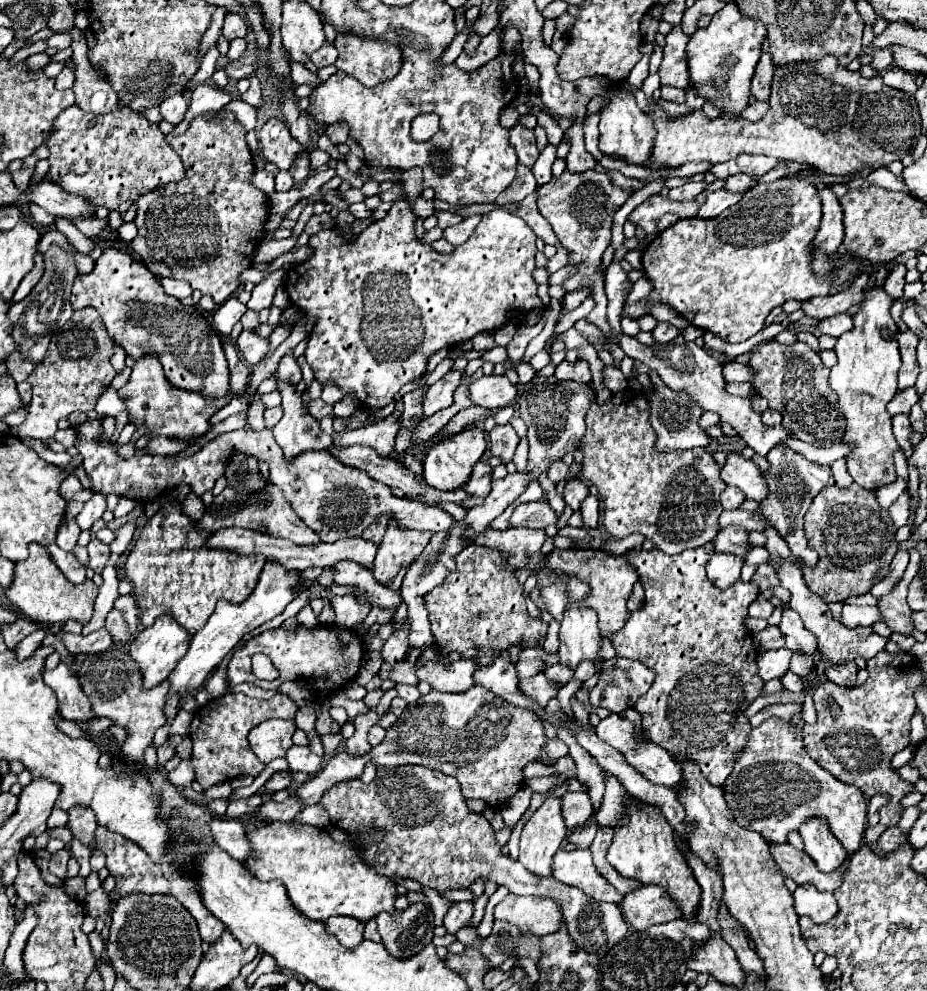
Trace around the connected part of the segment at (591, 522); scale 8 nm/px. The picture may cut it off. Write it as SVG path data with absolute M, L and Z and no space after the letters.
M586 496L582 500L582 506L580 506L580 512L582 512L582 520L584 524L588 524L590 528L596 528L598 526L598 498L596 496Z

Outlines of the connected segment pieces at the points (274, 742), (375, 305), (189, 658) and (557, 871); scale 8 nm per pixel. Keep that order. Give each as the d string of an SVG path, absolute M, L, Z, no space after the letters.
M269 719L256 726L256 732L250 732L248 740L262 764L268 764L274 758L286 756L286 750L292 746L292 734L296 730L293 720Z
M422 168L402 172L402 188L406 200L394 202L390 212L382 220L372 222L354 242L346 242L336 228L314 234L310 238L314 254L306 262L292 266L286 276L286 290L292 304L304 314L318 318L306 348L306 360L314 378L322 384L336 384L364 408L384 408L390 404L406 382L426 372L428 358L440 348L472 340L478 332L494 332L508 322L508 314L516 312L522 316L534 308L544 308L532 278L536 268L536 234L520 216L504 208L492 210L482 216L474 234L452 254L438 254L432 246L420 244L414 228L406 226L418 218L410 210L410 204L422 194Z
M266 558L266 564L262 568L262 574L258 578L254 592L242 604L218 600L216 610L208 618L206 626L194 634L192 644L188 648L188 654L178 662L174 672L168 676L168 682L170 682L168 698L172 694L186 696L186 694L192 694L194 690L198 690L206 682L212 668L216 668L222 662L222 658L242 640L244 634L252 632L254 628L262 626L264 622L268 622L274 616L284 612L284 608L294 600L296 586L298 586L298 576L290 574L290 570L284 568L282 564L278 564L276 558Z
M590 848L574 850L574 852L558 850L554 864L552 864L552 876L568 886L576 886L576 888L584 890L596 902L620 904L624 898L622 894L616 892L616 888L612 884L608 884L600 876L596 866L592 864Z

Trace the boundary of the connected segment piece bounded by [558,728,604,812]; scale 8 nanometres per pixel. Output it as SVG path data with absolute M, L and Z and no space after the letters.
M558 728L558 738L570 748L570 756L576 762L578 768L578 780L586 782L590 786L588 794L590 798L594 798L594 812L598 812L602 794L604 794L604 778L602 778L602 768L598 766L598 762L584 750L578 746L578 742L574 740L574 736L570 736L568 732L562 732L562 728Z

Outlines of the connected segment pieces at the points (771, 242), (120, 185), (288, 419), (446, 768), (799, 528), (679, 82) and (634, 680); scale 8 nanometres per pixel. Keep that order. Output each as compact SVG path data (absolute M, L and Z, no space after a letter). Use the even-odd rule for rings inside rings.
M796 174L774 180L770 184L758 184L752 190L744 194L744 198L724 210L720 216L712 220L702 218L686 218L678 220L668 230L660 232L642 252L642 272L650 280L652 290L646 298L642 298L636 306L626 306L622 310L622 316L628 316L632 320L638 320L646 314L650 314L648 304L666 304L674 308L682 318L686 318L692 326L702 328L706 332L712 332L720 336L726 342L744 342L756 332L764 328L766 316L772 312L772 308L784 304L786 300L810 300L814 296L832 296L836 292L846 290L862 272L872 274L872 266L866 262L866 258L858 256L838 256L832 262L832 270L824 276L816 276L810 262L810 244L820 228L820 198L816 186L812 186L806 178L800 178ZM844 262L860 262L862 270L850 276L840 288L834 288L836 272Z
M70 106L56 118L56 128L50 134L46 146L50 148L50 178L66 192L78 194L90 204L106 206L108 210L118 208L126 200L134 202L142 194L148 194L170 182L180 182L186 174L180 156L164 140L160 128L148 122L140 112L132 112L130 108L118 108L108 114L92 114L80 110L78 106Z
M278 380L276 390L282 394L284 416L272 432L276 442L284 450L286 460L292 460L294 456L298 456L298 452L326 450L332 444L332 438L322 432L320 424L312 416L304 412L302 398L296 392L296 386Z
M474 686L462 694L442 694L432 690L428 696L406 706L398 722L386 732L382 744L356 758L338 752L326 762L322 772L296 788L296 796L302 806L318 804L322 792L330 790L332 784L360 778L366 762L374 760L378 768L420 764L440 770L460 782L464 798L480 798L488 806L498 806L508 802L520 790L524 782L524 766L542 760L544 744L546 736L540 720L534 720L534 716L522 708L514 708L514 704L506 704L506 700L484 686Z
M778 446L772 448L772 452L766 456L770 468L762 472L766 484L768 484L768 496L762 500L762 514L772 522L776 532L786 540L790 552L794 556L802 556L806 566L814 566L818 562L818 552L810 550L804 538L804 514L808 512L814 496L824 488L834 484L834 476L830 472L830 466L820 466L816 462L810 462L802 454L794 452L792 448Z
M674 26L672 32L666 36L664 60L658 70L662 84L670 84L676 88L686 88L690 84L690 72L688 72L688 60L686 60L688 40L690 36L682 32L682 26Z
M614 658L604 662L603 673L590 691L590 704L606 708L614 714L632 708L636 700L648 692L654 682L654 672L638 660Z

